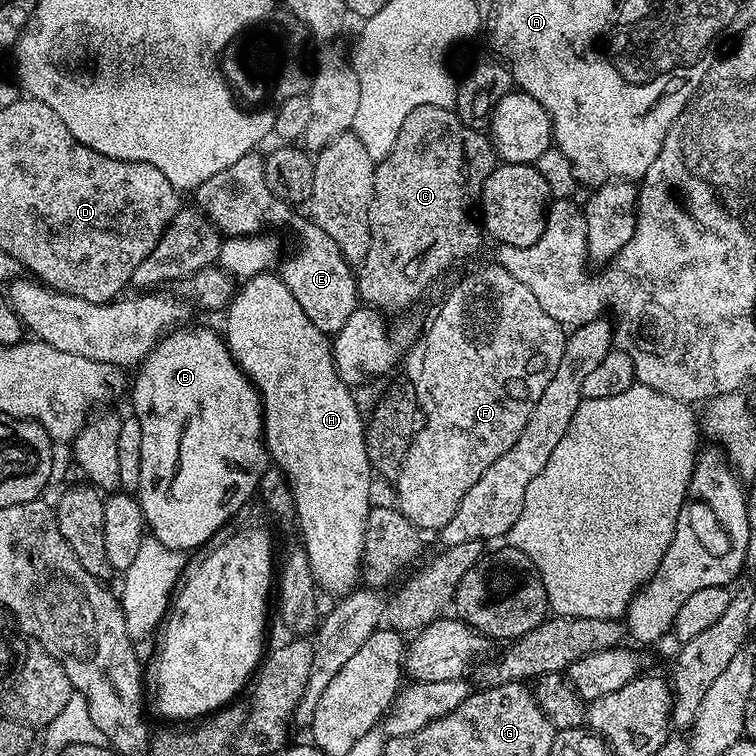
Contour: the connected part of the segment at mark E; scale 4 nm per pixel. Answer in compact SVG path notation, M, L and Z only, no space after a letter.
M304 222L301 226L300 244L301 248L289 260L279 265L278 275L286 282L290 294L294 294L298 306L306 310L306 318L310 318L318 330L334 334L346 326L346 318L350 318L358 306L354 268L342 256L338 244L314 223Z

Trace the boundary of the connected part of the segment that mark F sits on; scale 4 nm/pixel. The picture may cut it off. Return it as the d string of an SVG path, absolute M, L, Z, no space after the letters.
M489 262L453 286L422 336L424 353L420 356L420 369L414 375L422 423L402 462L400 476L394 481L395 503L413 529L444 528L454 518L454 510L458 510L458 502L466 498L470 486L518 442L530 410L534 410L552 372L562 362L565 339L565 325L550 318L527 286L522 286L514 274L495 262Z

